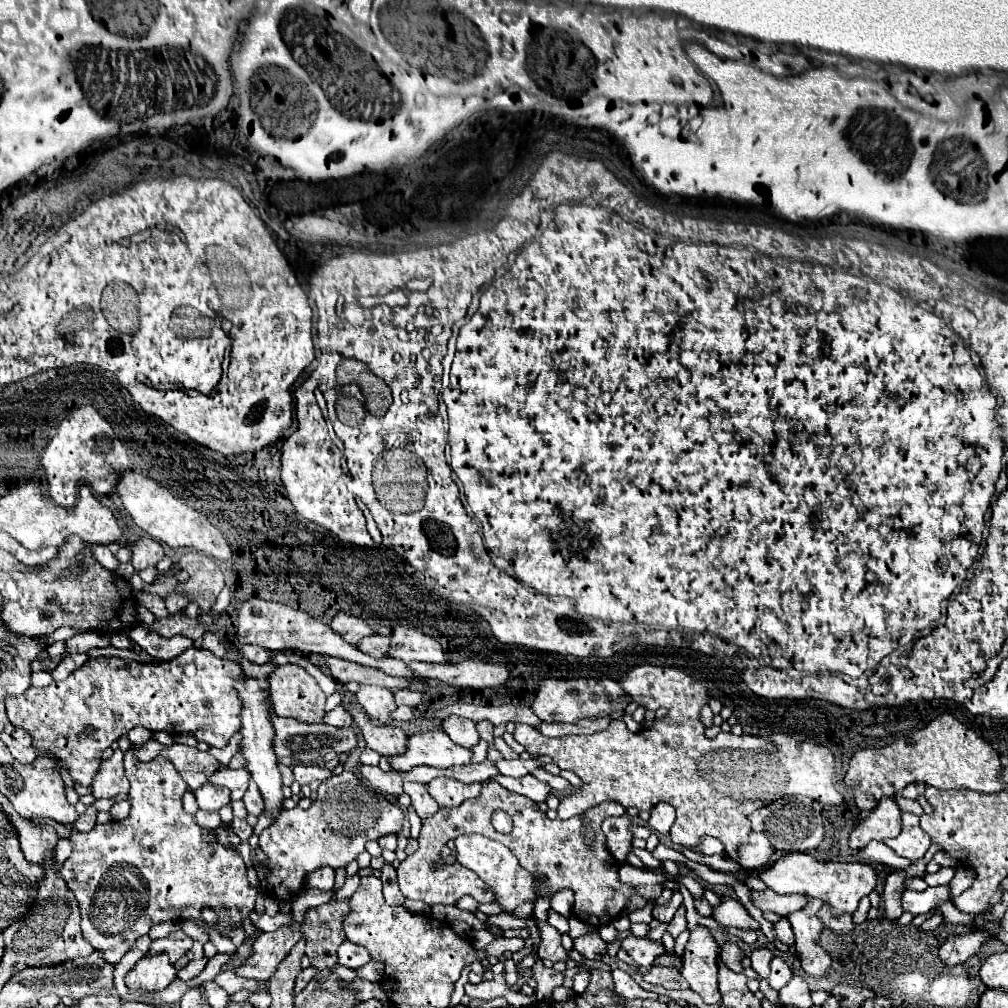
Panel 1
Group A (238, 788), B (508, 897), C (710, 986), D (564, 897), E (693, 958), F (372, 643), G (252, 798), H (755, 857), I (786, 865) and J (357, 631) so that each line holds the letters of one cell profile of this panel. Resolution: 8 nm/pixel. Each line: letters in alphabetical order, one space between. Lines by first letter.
A
B
C E
D
F
G
H
I
J

